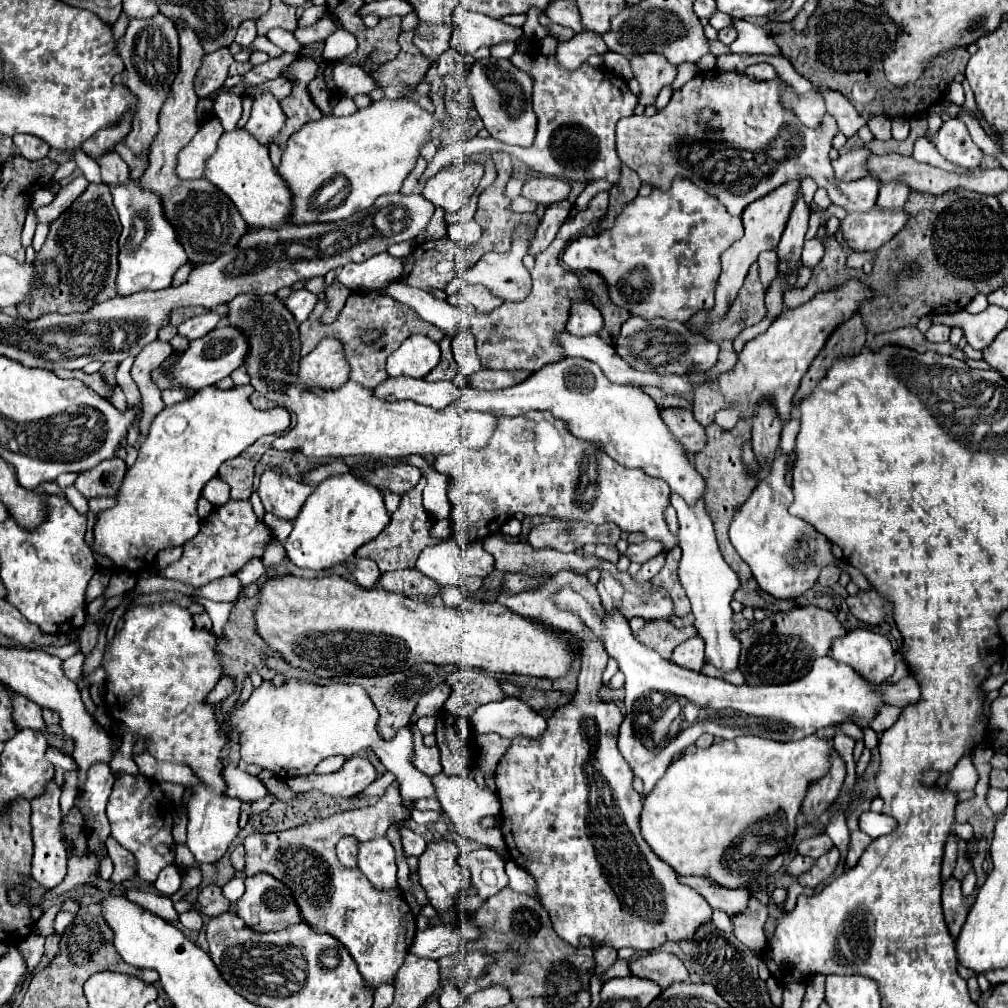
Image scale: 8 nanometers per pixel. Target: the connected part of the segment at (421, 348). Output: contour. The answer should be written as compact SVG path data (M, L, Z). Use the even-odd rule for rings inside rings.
M410 336L386 360L390 376L424 378L440 362L440 348L428 336Z

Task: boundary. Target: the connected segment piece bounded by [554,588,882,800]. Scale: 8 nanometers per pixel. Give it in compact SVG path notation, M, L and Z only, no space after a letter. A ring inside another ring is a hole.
M562 588L560 592L554 594L554 602L558 608L564 610L574 610L582 616L582 620L586 622L586 626L602 638L606 652L610 658L616 658L620 670L626 674L626 716L624 722L620 726L620 736L618 736L618 748L624 756L624 760L630 764L634 776L638 776L644 782L644 792L640 794L642 800L650 794L652 786L664 776L674 752L678 750L686 750L690 746L694 746L696 738L704 732L710 732L716 738L736 738L736 736L744 736L744 734L762 734L770 740L780 740L780 742L790 742L790 740L802 740L810 734L814 734L820 728L832 726L836 722L850 722L856 718L872 718L876 714L876 706L882 704L880 694L876 692L878 686L870 686L864 678L860 678L850 666L846 664L838 664L836 660L832 660L830 656L822 656L818 660L814 660L812 670L800 678L794 680L790 684L772 684L772 686L734 686L722 678L710 678L702 672L692 672L686 668L680 668L668 660L664 660L658 652L646 648L644 644L640 644L632 632L628 622L624 620L622 614L612 612L606 614L604 618L600 618L590 604L576 592L572 592L570 588ZM650 692L662 692L674 698L686 698L690 702L694 702L700 708L710 710L710 714L714 716L716 724L710 722L696 722L692 726L688 726L686 730L678 732L674 738L668 738L664 746L658 748L658 752L646 752L646 742L652 738L652 726L658 718L658 714L662 712L662 708L656 708L650 704ZM728 718L756 718L758 720L758 728L754 726L724 726L728 722ZM776 724L774 730L770 730L768 726Z

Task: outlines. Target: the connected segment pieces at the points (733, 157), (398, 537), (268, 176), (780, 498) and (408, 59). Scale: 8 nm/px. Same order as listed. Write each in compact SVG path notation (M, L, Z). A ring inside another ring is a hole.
M700 72L676 90L668 106L654 116L630 116L618 122L618 156L638 172L644 184L668 190L674 176L688 178L716 196L736 216L750 202L798 178L798 174L810 176L816 186L826 188L832 204L842 206L846 212L868 212L874 208L880 188L878 178L864 176L856 182L836 182L832 174L829 152L832 138L838 132L836 120L826 114L822 130L802 126L794 114L782 108L782 86L780 80L756 82L740 72ZM704 108L714 112L706 128L700 126L700 112Z
M424 478L412 488L408 490L408 494L400 496L400 506L398 510L392 514L392 522L390 526L372 542L360 546L360 550L356 550L356 558L370 558L378 564L380 572L388 572L388 570L406 570L406 568L414 568L420 552L426 546L436 546L442 540L432 538L430 536L430 528L434 524L434 520L426 514L424 506L422 506L422 488L424 488Z
M244 128L224 132L220 136L216 152L206 162L204 178L236 204L240 216L246 220L248 226L278 228L286 222L292 210L292 194L286 182L278 176L274 164L270 162L268 148L256 142L256 138L252 138Z
M796 452L780 454L772 464L770 474L758 482L750 498L744 506L738 508L734 522L730 526L730 542L736 548L738 556L750 566L754 580L758 582L760 590L774 596L774 598L800 598L806 590L810 590L824 566L838 566L840 570L848 572L852 582L860 590L870 590L872 586L868 580L850 564L840 562L832 554L832 544L824 538L812 524L806 520L792 516L788 512L788 498L792 496L792 486L786 480L790 466L796 464Z
M402 32L400 34L400 52L394 60L374 66L372 62L368 62L364 66L364 70L368 74L374 76L374 80L380 84L380 90L388 96L388 98L402 98L406 96L412 86L412 100L420 102L420 106L424 106L424 110L430 110L430 114L434 112L434 104L428 96L420 96L414 92L416 84L422 82L422 78L426 76L430 62L428 58L424 58L424 54L420 54L420 50L416 50L416 46L412 44L412 36L414 32Z

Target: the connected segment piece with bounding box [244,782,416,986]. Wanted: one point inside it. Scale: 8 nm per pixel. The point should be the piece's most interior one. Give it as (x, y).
(377, 926)

